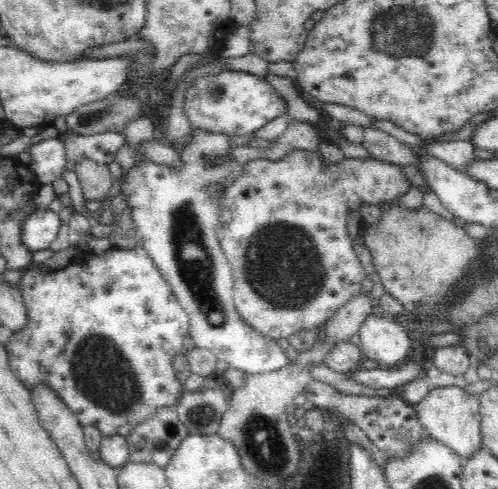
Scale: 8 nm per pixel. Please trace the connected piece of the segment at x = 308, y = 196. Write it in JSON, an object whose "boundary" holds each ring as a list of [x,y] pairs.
{"boundary":[[[293,150],[277,161],[269,159],[254,159],[243,165],[242,174],[230,182],[230,186],[222,192],[220,200],[220,218],[216,226],[216,237],[220,241],[220,246],[225,257],[231,266],[233,282],[233,302],[240,317],[256,332],[259,332],[265,340],[281,338],[287,339],[301,330],[312,330],[312,328],[327,323],[330,318],[347,304],[353,297],[359,296],[362,290],[362,281],[365,277],[364,269],[356,257],[356,252],[352,246],[352,239],[348,237],[348,210],[358,210],[360,204],[380,205],[384,200],[394,200],[410,190],[411,184],[398,165],[387,163],[374,157],[359,159],[356,157],[345,157],[345,159],[335,165],[324,159],[320,151]]]}

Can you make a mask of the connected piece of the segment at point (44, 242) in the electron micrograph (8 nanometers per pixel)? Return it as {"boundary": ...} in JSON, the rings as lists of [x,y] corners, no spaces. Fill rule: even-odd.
{"boundary":[[[49,208],[32,211],[21,224],[19,235],[30,252],[50,249],[60,228],[58,213]]]}

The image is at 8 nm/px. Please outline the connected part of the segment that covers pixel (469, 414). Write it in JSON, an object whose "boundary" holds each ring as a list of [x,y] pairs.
{"boundary":[[[462,383],[452,386],[430,386],[428,394],[420,402],[414,404],[418,420],[433,440],[450,447],[462,460],[470,458],[481,444],[481,415],[479,414],[479,397],[470,394],[464,389]]]}

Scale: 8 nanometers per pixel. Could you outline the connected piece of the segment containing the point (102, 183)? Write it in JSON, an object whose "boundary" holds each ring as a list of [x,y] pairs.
{"boundary":[[[80,158],[74,170],[86,201],[104,199],[115,181],[110,175],[108,164],[97,163],[87,158]]]}

